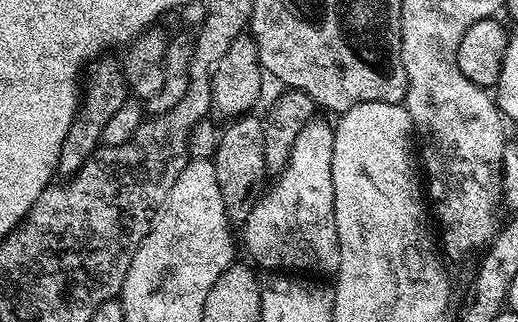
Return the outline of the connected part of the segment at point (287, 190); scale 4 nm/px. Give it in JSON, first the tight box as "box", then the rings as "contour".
{"box":[242,117,340,277],"contour":[[[316,117],[306,124],[294,142],[288,164],[284,166],[279,175],[275,176],[273,183],[276,184],[273,187],[271,184],[265,190],[254,205],[250,217],[242,225],[243,250],[245,247],[252,254],[251,262],[257,268],[269,267],[269,272],[272,273],[307,273],[312,277],[335,276],[340,264],[340,246],[338,245],[338,229],[334,221],[334,205],[332,204],[334,189],[332,188],[331,158],[334,152],[334,137],[334,127],[331,122],[323,123],[320,117]]]}

